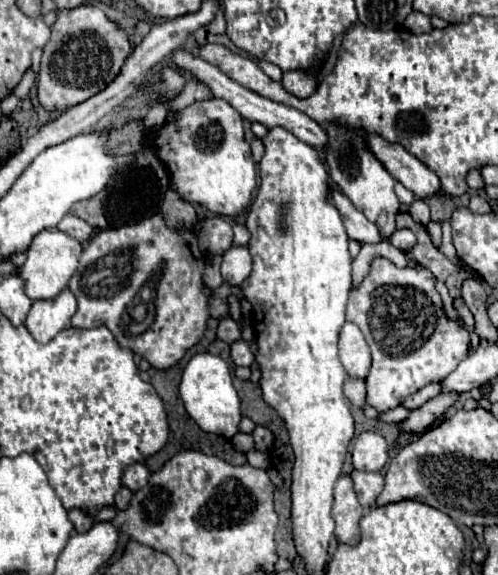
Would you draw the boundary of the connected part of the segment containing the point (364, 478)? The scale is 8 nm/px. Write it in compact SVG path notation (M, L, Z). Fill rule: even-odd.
M351 471L353 483L355 483L355 493L359 503L367 509L375 505L375 499L385 487L385 479L381 473L369 473L369 471Z

